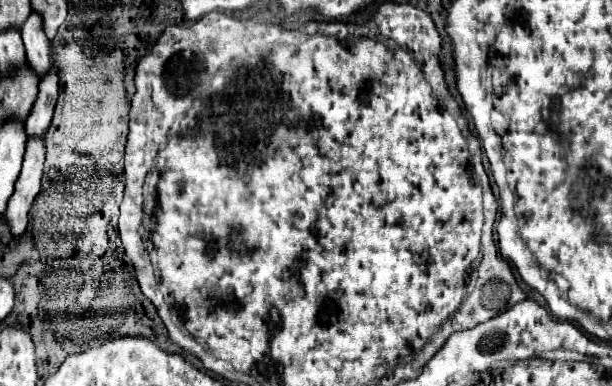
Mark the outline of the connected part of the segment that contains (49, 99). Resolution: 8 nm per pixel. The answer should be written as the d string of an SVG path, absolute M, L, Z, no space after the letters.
M53 67L51 73L47 73L49 77L39 81L39 95L37 101L25 121L25 135L29 137L39 137L45 135L51 127L51 117L53 117L53 109L55 109L55 101L57 101L57 69Z

